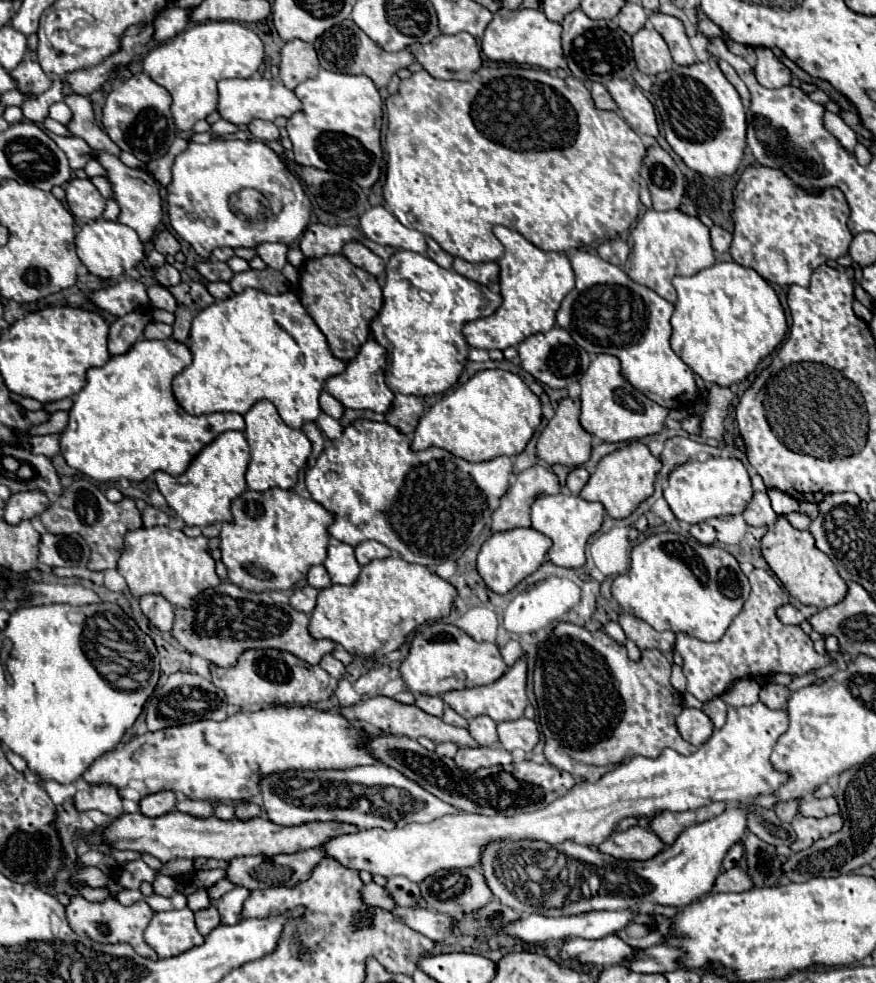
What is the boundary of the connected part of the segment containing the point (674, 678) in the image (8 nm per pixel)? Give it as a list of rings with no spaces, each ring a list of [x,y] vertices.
[[[673,665],[673,675],[671,675],[671,684],[680,693],[684,693],[686,690],[686,679],[683,675],[682,668],[679,667],[679,665]]]

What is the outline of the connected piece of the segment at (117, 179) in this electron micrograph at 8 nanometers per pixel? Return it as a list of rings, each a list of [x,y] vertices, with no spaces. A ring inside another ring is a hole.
[[[97,153],[97,161],[105,167],[107,179],[111,181],[113,187],[113,197],[119,203],[119,223],[129,225],[131,229],[137,231],[137,235],[145,235],[145,241],[153,239],[161,217],[163,217],[163,205],[161,205],[161,195],[159,195],[159,185],[153,179],[153,175],[145,169],[129,169],[119,161],[119,157],[109,155],[109,153]]]

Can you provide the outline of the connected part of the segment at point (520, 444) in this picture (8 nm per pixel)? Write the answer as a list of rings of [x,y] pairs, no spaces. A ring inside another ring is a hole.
[[[485,369],[485,371],[475,373],[467,383],[459,385],[449,395],[445,395],[441,401],[437,401],[429,409],[429,413],[425,413],[421,417],[421,421],[415,429],[415,437],[413,437],[411,447],[415,451],[423,451],[429,447],[441,447],[441,449],[445,449],[465,461],[489,461],[489,459],[495,459],[501,455],[513,457],[513,455],[523,453],[523,449],[527,447],[527,443],[533,437],[539,423],[541,423],[541,401],[525,385],[525,381],[511,371]]]

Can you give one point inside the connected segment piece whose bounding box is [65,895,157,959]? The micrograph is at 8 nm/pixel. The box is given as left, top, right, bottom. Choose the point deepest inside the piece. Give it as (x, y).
(107, 922)

